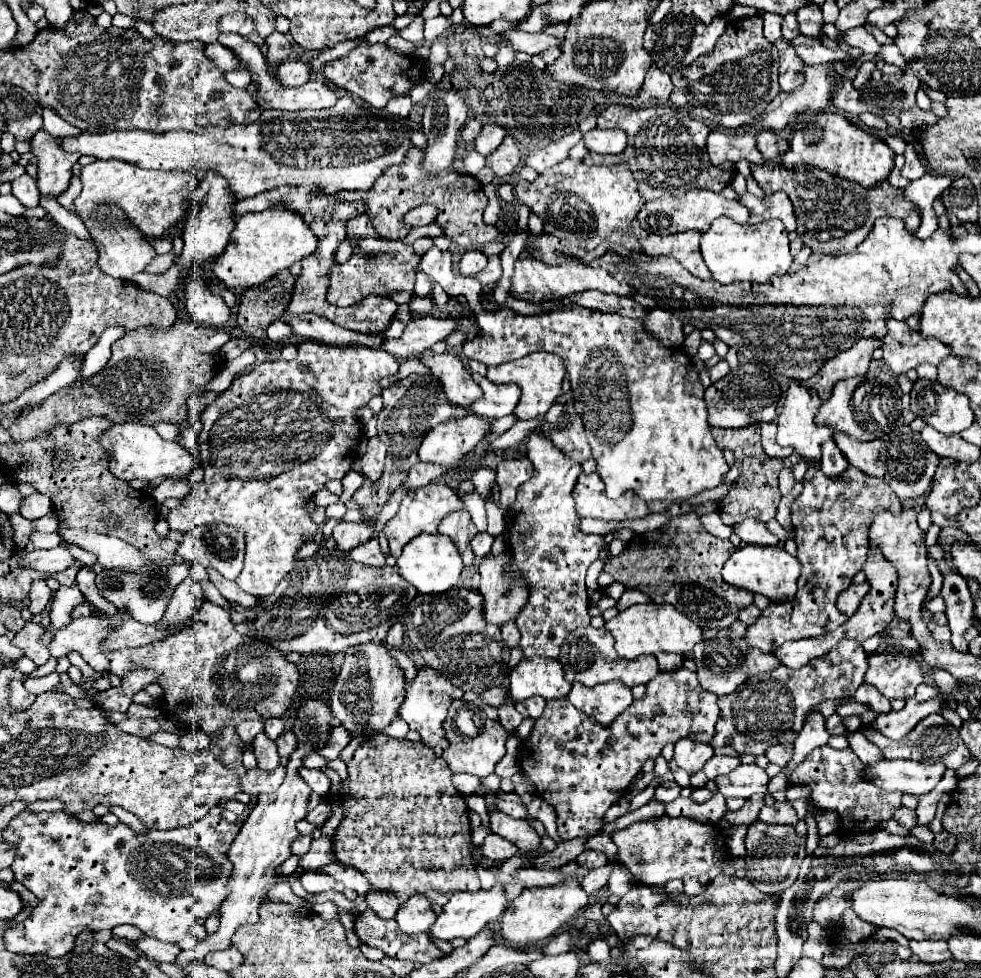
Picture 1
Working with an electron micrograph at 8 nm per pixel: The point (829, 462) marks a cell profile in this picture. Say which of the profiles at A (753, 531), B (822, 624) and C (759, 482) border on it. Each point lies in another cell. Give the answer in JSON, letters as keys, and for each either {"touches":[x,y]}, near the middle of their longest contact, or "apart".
{"A":"apart","B":{"touches":[832,476]},"C":"apart"}

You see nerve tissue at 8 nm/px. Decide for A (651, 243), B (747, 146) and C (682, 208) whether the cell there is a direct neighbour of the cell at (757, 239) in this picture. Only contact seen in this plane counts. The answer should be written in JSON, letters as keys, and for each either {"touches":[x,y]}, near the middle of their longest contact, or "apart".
{"A":{"touches":[702,257]},"B":"apart","C":{"touches":[728,218]}}

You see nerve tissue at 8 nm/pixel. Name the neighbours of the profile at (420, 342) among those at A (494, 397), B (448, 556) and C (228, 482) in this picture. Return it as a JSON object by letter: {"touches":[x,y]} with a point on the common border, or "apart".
{"A":"apart","B":"apart","C":{"touches":[390,354]}}

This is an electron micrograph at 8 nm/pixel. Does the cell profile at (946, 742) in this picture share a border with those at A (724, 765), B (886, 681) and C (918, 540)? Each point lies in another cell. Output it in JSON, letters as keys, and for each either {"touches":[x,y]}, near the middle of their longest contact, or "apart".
{"A":"apart","B":"apart","C":"apart"}

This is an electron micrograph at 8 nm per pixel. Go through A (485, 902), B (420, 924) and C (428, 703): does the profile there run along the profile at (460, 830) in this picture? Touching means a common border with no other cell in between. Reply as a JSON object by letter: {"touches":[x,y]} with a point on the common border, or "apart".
{"A":{"touches":[460,891]},"B":{"touches":[419,895]},"C":{"touches":[426,745]}}

